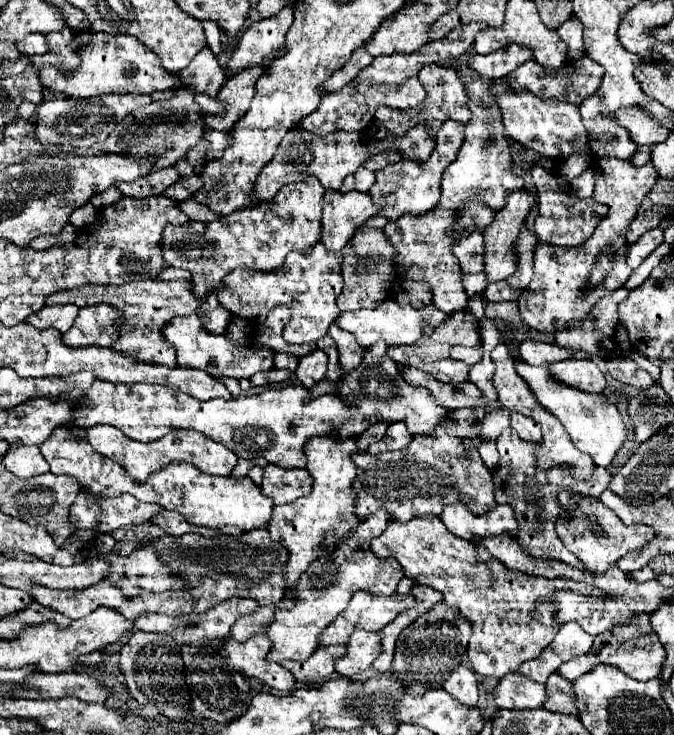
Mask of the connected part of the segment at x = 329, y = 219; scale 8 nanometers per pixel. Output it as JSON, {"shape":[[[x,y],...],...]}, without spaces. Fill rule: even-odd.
{"shape":[[[326,190],[322,200],[322,242],[332,252],[340,252],[346,246],[346,242],[352,238],[352,232],[376,214],[378,214],[378,206],[370,200],[368,192],[362,194],[358,190],[350,190],[350,192]]]}

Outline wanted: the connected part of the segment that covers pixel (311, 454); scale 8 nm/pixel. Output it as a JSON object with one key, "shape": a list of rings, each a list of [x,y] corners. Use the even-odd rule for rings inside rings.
{"shape":[[[314,436],[304,444],[304,454],[308,458],[306,470],[312,476],[312,492],[284,506],[276,506],[268,524],[270,536],[288,550],[284,580],[286,590],[290,592],[296,588],[298,578],[314,560],[320,556],[330,556],[342,538],[362,522],[362,518],[354,512],[352,492],[352,482],[356,476],[352,454],[356,452],[360,452],[356,446],[356,436],[346,440],[334,440],[334,436]]]}

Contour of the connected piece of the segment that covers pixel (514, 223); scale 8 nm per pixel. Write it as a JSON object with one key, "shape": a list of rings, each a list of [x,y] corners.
{"shape":[[[522,188],[518,192],[510,192],[510,196],[506,196],[506,206],[502,210],[498,210],[494,214],[494,222],[482,230],[482,236],[484,236],[484,274],[486,274],[488,284],[506,280],[508,276],[512,276],[516,272],[518,258],[514,252],[514,240],[518,238],[522,224],[526,222],[526,218],[530,216],[530,212],[534,210],[536,204],[538,204],[538,198],[528,188]]]}

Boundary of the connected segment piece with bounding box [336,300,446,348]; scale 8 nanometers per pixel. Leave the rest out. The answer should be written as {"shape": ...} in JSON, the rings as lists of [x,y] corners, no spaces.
{"shape":[[[386,300],[382,302],[382,306],[378,306],[376,310],[354,310],[354,312],[344,312],[338,316],[338,326],[344,330],[350,330],[356,338],[358,344],[362,344],[364,348],[370,348],[374,342],[384,340],[390,346],[410,346],[414,344],[418,338],[422,338],[422,324],[428,322],[432,326],[440,326],[446,320],[446,314],[442,310],[438,310],[436,306],[424,306],[420,310],[412,308],[412,306],[398,306],[394,300]]]}

